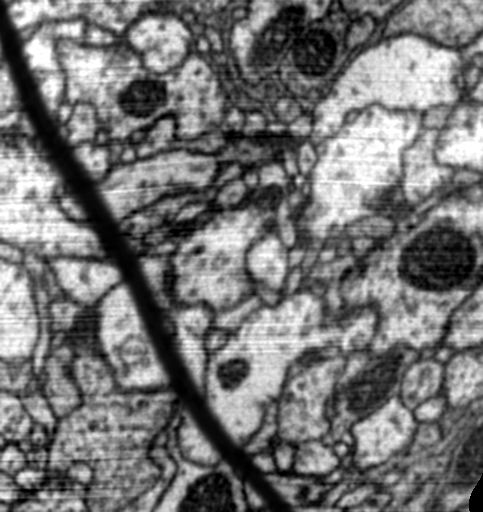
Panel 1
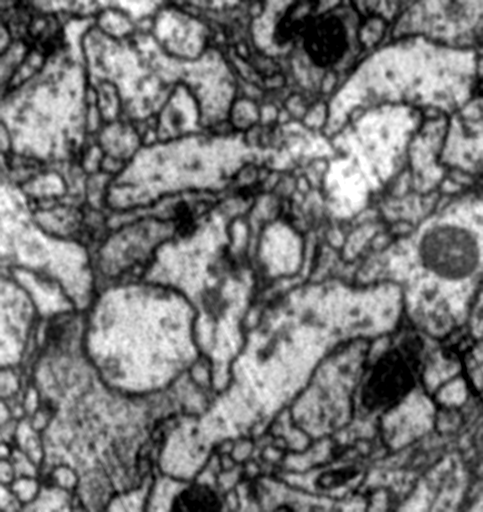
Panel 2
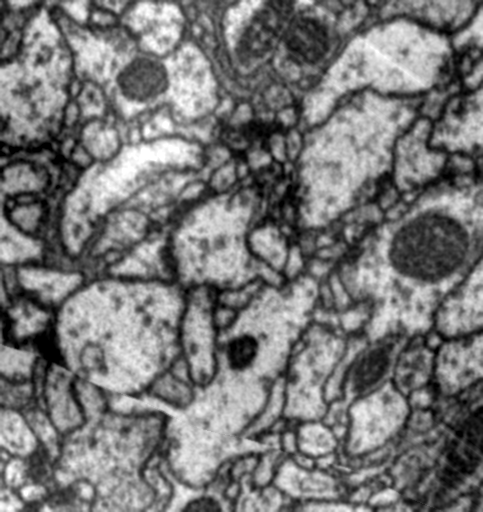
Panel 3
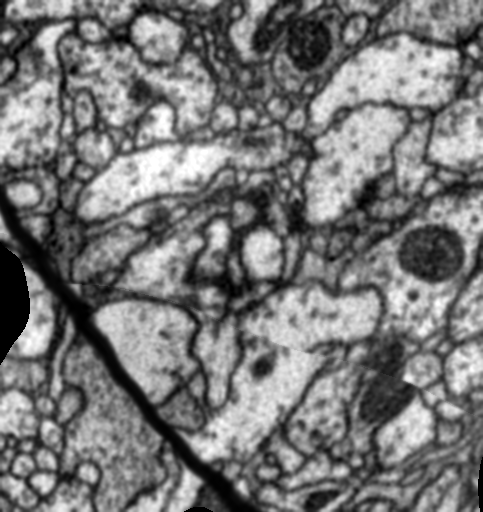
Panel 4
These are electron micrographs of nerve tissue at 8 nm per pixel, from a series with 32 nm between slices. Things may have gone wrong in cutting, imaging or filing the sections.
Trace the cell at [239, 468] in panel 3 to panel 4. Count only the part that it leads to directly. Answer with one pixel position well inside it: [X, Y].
[231, 470]

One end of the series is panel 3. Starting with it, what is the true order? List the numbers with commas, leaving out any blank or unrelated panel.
3, 1, 4, 2

